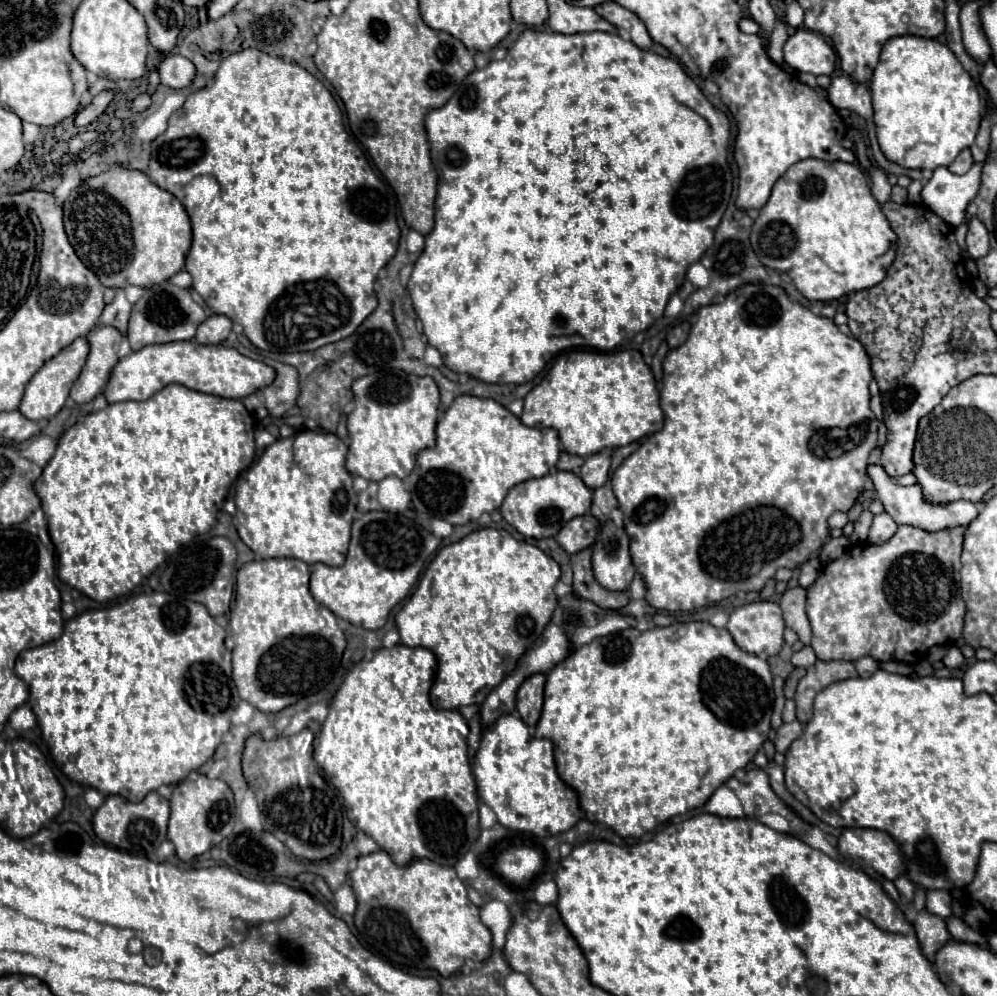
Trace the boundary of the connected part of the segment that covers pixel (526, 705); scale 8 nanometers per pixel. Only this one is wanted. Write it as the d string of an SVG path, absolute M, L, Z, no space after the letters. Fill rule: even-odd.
M537 673L529 679L525 679L517 691L517 711L519 711L521 719L531 727L535 727L541 717L543 689L545 689L545 675Z

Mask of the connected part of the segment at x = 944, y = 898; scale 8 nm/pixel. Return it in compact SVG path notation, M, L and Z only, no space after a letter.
M929 889L927 891L927 911L939 917L949 917L951 915L951 895L949 891L943 889Z

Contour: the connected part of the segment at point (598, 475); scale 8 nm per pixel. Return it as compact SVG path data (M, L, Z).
M601 451L601 453L589 455L589 457L585 459L579 477L583 479L583 483L585 483L589 489L597 489L597 487L603 487L603 483L607 481L609 467L611 467L611 457L609 457L609 453Z

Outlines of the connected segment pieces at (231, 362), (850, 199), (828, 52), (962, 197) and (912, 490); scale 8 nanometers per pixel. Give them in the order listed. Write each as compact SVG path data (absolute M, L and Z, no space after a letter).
M173 341L163 345L145 345L139 351L123 357L111 371L109 381L103 389L107 403L117 401L145 401L165 385L179 383L189 389L219 395L227 399L241 399L255 393L257 389L269 385L275 373L261 361L241 355L233 347L225 345L199 345L191 341Z
M803 159L803 161L797 161L795 165L791 165L785 175L781 175L771 191L771 197L767 201L767 205L759 211L759 217L755 219L753 227L751 227L751 245L753 245L753 251L755 255L759 257L759 261L769 267L769 269L775 269L779 273L787 273L795 287L809 299L809 301L831 301L831 299L839 299L843 295L849 295L849 293L855 293L855 291L861 291L861 289L867 289L867 287L873 287L877 283L881 283L885 279L885 273L889 269L889 265L893 263L895 259L895 241L897 241L897 235L893 233L887 217L883 215L879 203L875 203L875 197L871 195L871 189L867 185L867 177L865 173L857 167L857 165L851 165L851 163L843 163L843 161L835 161L835 163L825 163L825 161L819 161L819 159Z
M797 29L783 47L785 63L791 65L795 71L813 73L813 75L831 75L835 67L835 51L823 39L823 35Z
M973 165L969 173L955 175L947 167L937 167L933 177L923 185L921 199L945 223L957 227L965 221L965 209L977 195L981 165Z
M867 465L867 475L873 481L877 499L883 503L885 511L893 517L893 521L897 525L911 525L911 527L919 527L927 533L933 533L933 531L953 529L953 527L959 527L959 525L969 525L979 513L977 505L971 503L971 501L961 501L959 499L959 501L953 501L953 503L933 503L923 495L923 489L921 489L919 483L915 483L911 487L903 487L893 477L889 477L887 471L881 465Z

